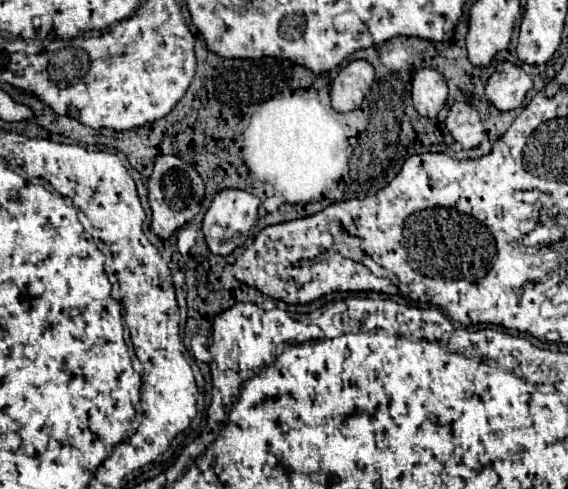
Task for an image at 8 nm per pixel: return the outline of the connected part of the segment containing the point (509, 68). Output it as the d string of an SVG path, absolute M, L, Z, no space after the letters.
M500 61L486 83L486 99L500 111L510 111L522 105L528 89L532 89L530 75L510 61Z

